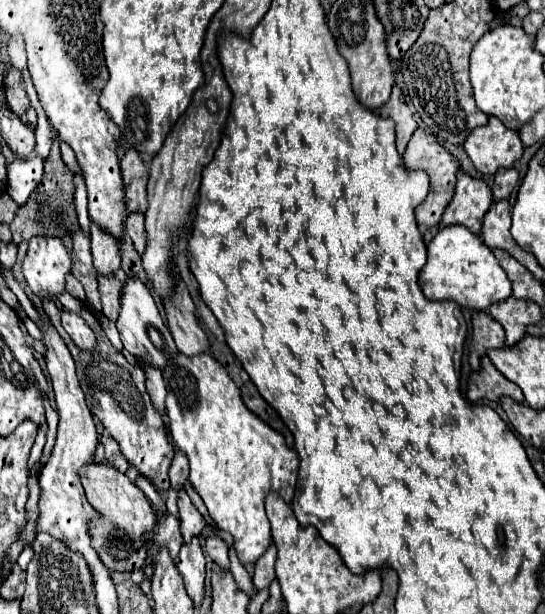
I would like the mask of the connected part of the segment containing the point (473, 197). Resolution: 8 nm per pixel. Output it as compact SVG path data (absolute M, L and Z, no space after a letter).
M459 171L455 193L443 211L441 225L463 225L471 233L479 235L481 219L485 217L485 211L491 207L491 203L493 197L487 183Z

